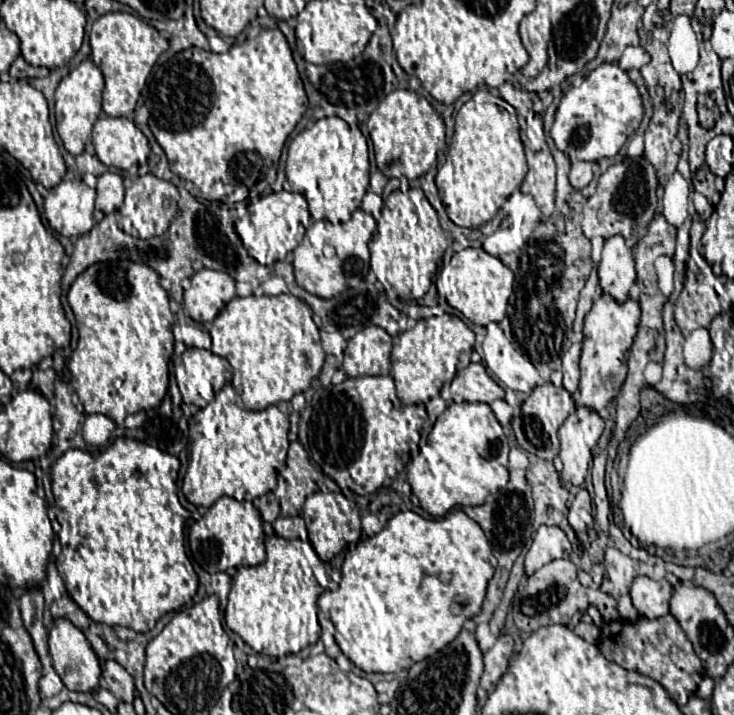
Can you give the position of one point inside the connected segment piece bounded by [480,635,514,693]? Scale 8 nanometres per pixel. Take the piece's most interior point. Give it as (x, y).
(496, 660)

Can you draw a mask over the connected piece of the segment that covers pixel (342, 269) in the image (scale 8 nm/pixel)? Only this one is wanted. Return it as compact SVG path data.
M356 209L350 221L332 225L330 221L320 220L306 229L304 241L294 249L294 277L296 283L308 293L330 299L356 287L370 271L370 251L368 241L377 227L376 220L369 214Z

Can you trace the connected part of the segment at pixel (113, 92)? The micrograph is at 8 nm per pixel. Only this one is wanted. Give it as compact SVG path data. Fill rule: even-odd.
M108 13L102 15L90 31L92 61L100 67L106 89L102 99L102 109L110 117L132 117L140 91L146 86L146 79L160 53L168 49L168 41L160 33L146 25L143 19L132 13Z

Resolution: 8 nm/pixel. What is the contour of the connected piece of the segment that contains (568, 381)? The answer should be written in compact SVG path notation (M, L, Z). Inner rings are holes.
M574 343L561 357L562 373L564 373L564 389L572 395L578 389L578 361L580 361L580 343Z

